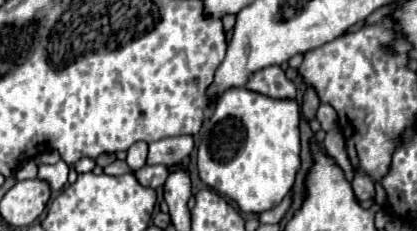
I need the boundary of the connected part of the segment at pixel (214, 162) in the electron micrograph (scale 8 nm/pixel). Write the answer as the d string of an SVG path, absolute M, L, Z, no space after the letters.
M233 87L217 99L215 109L209 113L209 119L201 129L201 143L197 147L197 169L199 179L207 187L235 201L243 213L263 213L277 207L293 187L295 175L301 169L299 155L299 103L293 99L271 99L243 87Z

